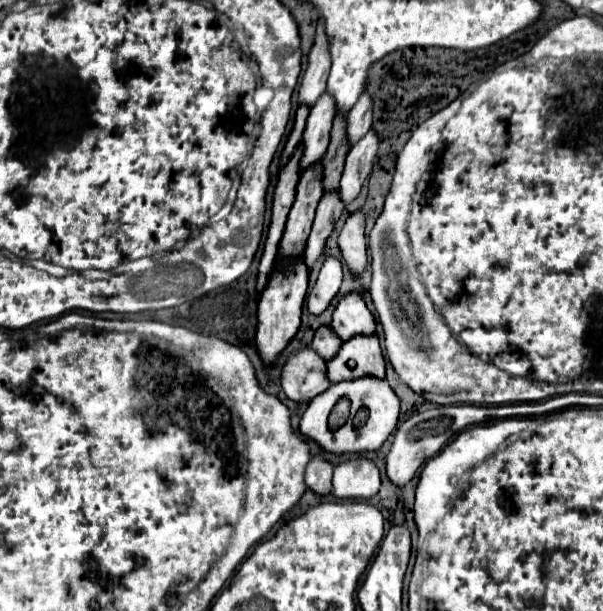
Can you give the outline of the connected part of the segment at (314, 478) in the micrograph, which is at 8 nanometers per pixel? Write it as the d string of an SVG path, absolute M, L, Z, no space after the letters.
M322 453L314 455L308 471L306 471L306 485L308 489L316 491L318 495L326 495L332 489L332 473L334 473L334 465L322 457Z

